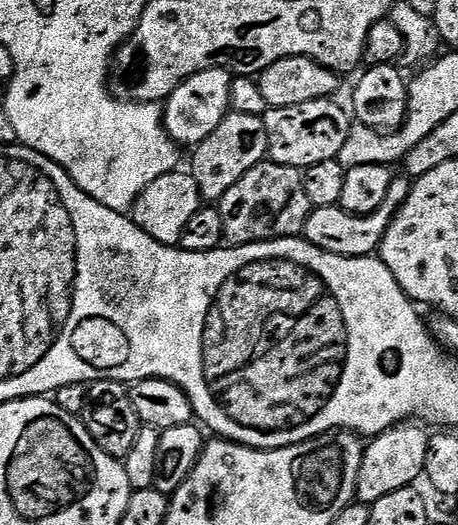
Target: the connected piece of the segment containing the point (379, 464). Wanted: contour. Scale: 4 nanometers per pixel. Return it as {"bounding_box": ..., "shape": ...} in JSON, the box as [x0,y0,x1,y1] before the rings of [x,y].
{"bounding_box":[357,421,430,505],"shape":[[[414,421],[399,423],[384,433],[373,436],[365,444],[358,478],[357,502],[373,505],[380,497],[396,493],[396,489],[412,487],[423,478],[430,435],[425,426]]]}

